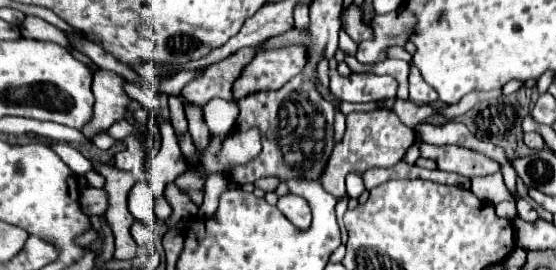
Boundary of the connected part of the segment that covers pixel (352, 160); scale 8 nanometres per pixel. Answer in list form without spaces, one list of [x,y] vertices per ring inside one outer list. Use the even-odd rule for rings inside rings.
[[[376,109],[376,111],[368,111],[368,113],[350,113],[346,117],[346,135],[342,139],[342,143],[338,143],[332,151],[332,157],[326,165],[324,177],[322,177],[322,185],[326,191],[330,191],[332,195],[340,197],[346,193],[344,187],[344,179],[348,173],[364,173],[370,167],[392,167],[398,161],[402,161],[404,153],[408,151],[408,147],[414,143],[414,129],[406,127],[394,111],[388,109]]]

